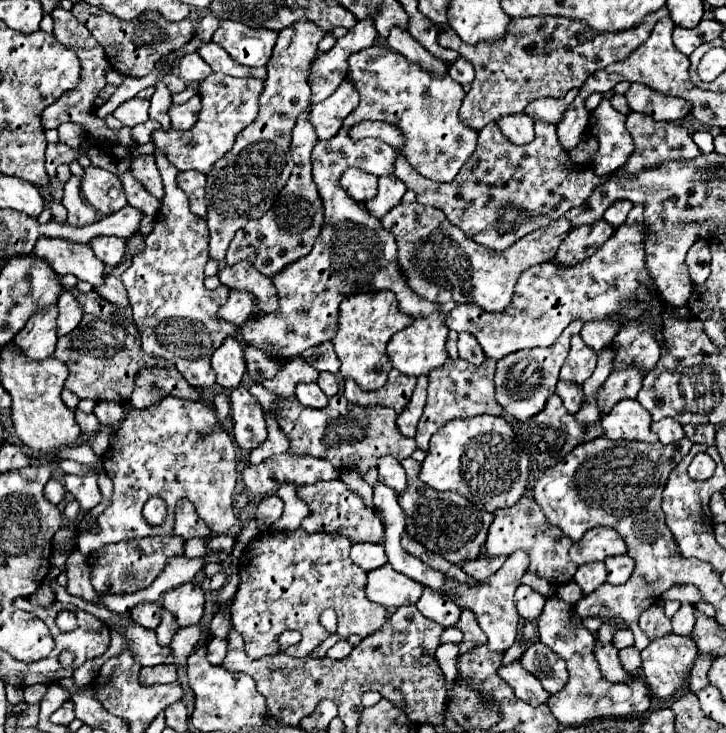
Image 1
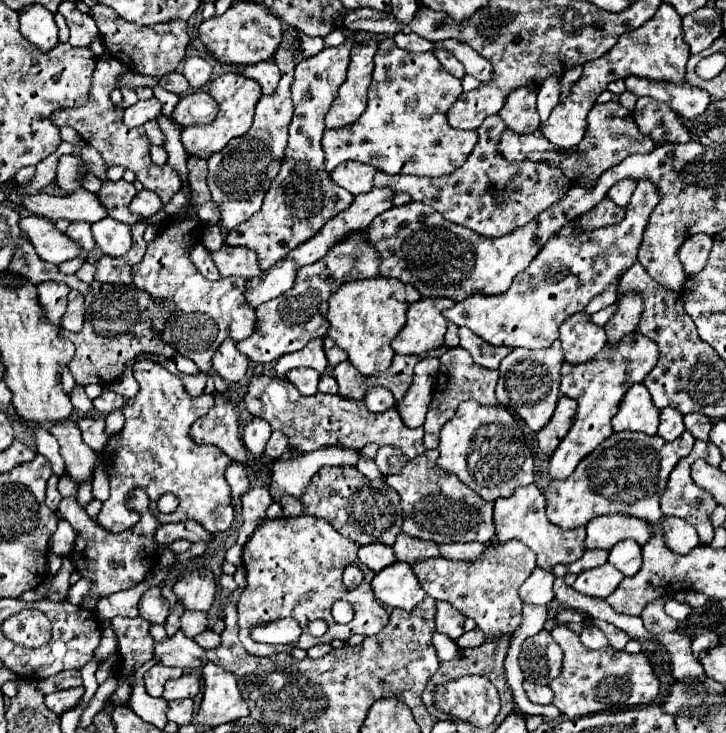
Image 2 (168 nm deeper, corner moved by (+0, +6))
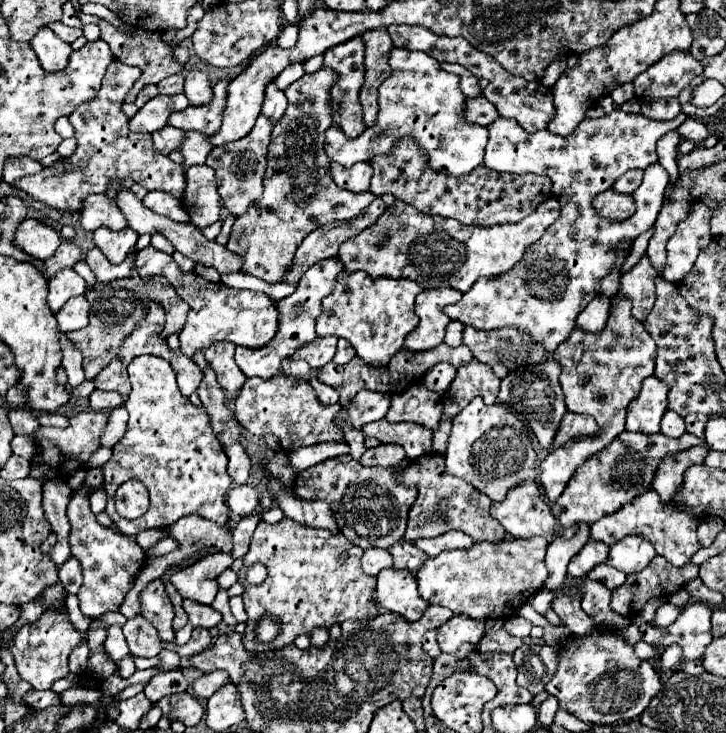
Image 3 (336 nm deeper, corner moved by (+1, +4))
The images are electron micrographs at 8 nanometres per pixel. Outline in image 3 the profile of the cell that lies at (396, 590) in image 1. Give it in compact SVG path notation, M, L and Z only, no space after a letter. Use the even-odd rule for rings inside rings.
M405 570L381 572L377 576L375 598L383 608L403 616L407 622L419 620L429 606L417 592L415 576Z

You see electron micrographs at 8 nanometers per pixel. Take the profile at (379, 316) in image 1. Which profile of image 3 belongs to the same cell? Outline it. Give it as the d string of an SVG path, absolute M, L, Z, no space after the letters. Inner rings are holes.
M341 272L333 292L321 300L323 312L317 316L317 334L345 338L367 364L385 366L403 348L405 336L419 324L415 298L421 290L421 284L407 278L371 278L365 272Z

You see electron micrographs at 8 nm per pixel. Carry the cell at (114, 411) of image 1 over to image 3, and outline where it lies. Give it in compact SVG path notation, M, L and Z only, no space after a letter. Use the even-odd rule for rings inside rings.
M93 390L89 400L91 400L91 408L93 410L107 412L107 414L123 404L123 396L121 394L117 394L117 392L105 392L105 390Z

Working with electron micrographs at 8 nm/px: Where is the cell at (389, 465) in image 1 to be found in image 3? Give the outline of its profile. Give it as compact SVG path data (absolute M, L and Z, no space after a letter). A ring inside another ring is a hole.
M379 444L377 448L369 448L361 456L359 464L391 468L391 466L397 466L403 458L405 458L405 450L401 446L397 446L397 444Z

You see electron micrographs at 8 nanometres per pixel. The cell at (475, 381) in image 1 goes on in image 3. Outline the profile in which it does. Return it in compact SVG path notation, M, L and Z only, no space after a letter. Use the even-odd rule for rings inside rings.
M473 360L461 366L457 370L457 380L453 380L449 392L443 396L443 418L457 416L475 396L481 396L485 404L493 404L499 394L499 382L489 364Z

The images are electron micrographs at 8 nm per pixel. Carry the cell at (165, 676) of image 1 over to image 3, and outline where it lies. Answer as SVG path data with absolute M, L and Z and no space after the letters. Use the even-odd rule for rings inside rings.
M169 670L165 674L157 674L155 678L151 678L149 686L145 688L145 694L151 702L157 702L165 696L185 692L185 690L187 690L187 680L183 678L183 674L179 670Z

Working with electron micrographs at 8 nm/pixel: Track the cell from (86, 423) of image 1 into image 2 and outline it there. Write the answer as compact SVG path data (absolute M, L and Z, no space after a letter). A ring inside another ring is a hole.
M76 386L76 388L72 390L70 400L72 400L72 406L74 406L82 416L92 414L92 410L94 410L92 400L88 400L88 398L86 398L86 394L84 394L84 388L82 388L82 386Z

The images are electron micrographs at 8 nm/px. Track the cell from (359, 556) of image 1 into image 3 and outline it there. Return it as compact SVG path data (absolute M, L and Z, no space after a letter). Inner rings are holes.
M369 548L369 550L365 550L365 554L361 558L361 564L363 564L363 572L367 576L377 576L381 570L393 568L393 558L391 558L389 550Z

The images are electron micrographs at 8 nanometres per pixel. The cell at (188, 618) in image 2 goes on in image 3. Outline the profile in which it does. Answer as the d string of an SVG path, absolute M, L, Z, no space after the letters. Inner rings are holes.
M185 600L185 604L183 604L183 608L185 608L185 612L189 614L189 622L197 628L197 626L201 626L201 628L213 628L213 626L217 626L221 620L223 620L223 616L217 612L217 610L213 610L211 606L207 606L207 604L197 604L195 600Z

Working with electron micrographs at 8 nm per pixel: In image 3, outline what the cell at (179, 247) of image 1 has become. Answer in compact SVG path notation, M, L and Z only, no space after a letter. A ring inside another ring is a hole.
M147 246L137 252L137 272L141 278L149 276L165 276L177 294L189 304L189 318L185 322L183 332L179 334L181 338L181 352L189 358L193 358L195 350L205 350L209 344L217 340L229 340L237 346L245 348L263 348L267 346L273 336L277 334L277 308L273 306L273 300L263 294L263 292L253 292L253 290L237 290L229 288L221 282L207 282L205 278L197 276L195 272L181 272L175 260L165 254L155 250L153 246Z

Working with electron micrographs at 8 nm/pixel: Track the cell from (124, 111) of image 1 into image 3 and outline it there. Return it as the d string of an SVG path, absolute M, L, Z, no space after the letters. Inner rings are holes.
M183 94L155 96L129 120L129 128L131 128L131 132L153 134L153 132L167 126L167 120L173 112L181 112L187 106L189 106L189 102L185 100Z

